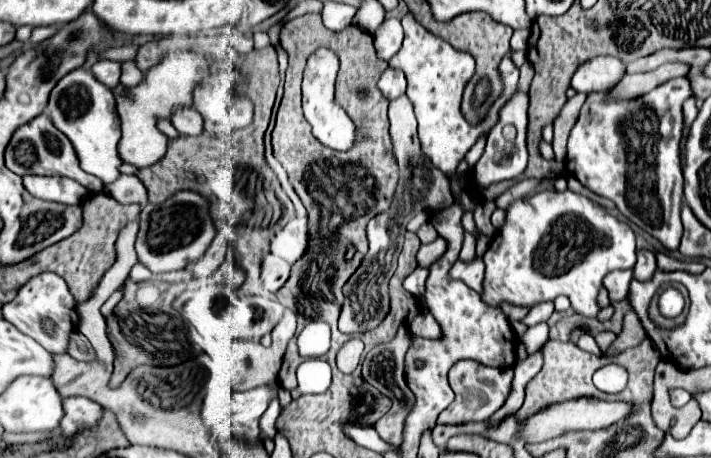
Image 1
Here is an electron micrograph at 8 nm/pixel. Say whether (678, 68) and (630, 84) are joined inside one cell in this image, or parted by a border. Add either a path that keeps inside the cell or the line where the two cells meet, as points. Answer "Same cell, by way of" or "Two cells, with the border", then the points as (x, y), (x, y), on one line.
Same cell, by way of (654, 78)

